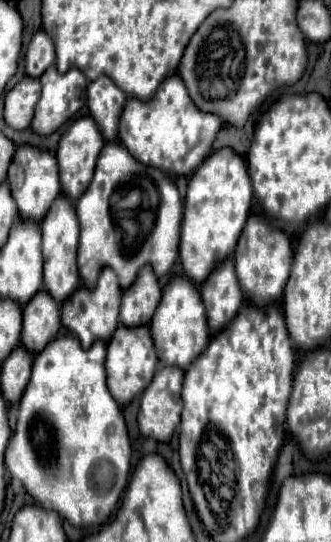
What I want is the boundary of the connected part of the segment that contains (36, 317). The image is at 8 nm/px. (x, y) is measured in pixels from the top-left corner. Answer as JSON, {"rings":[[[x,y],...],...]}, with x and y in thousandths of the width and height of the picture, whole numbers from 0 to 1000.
{"rings":[[[142,539],[106,542],[82,565],[69,565],[69,638],[112,653],[184,605],[184,565]]]}

